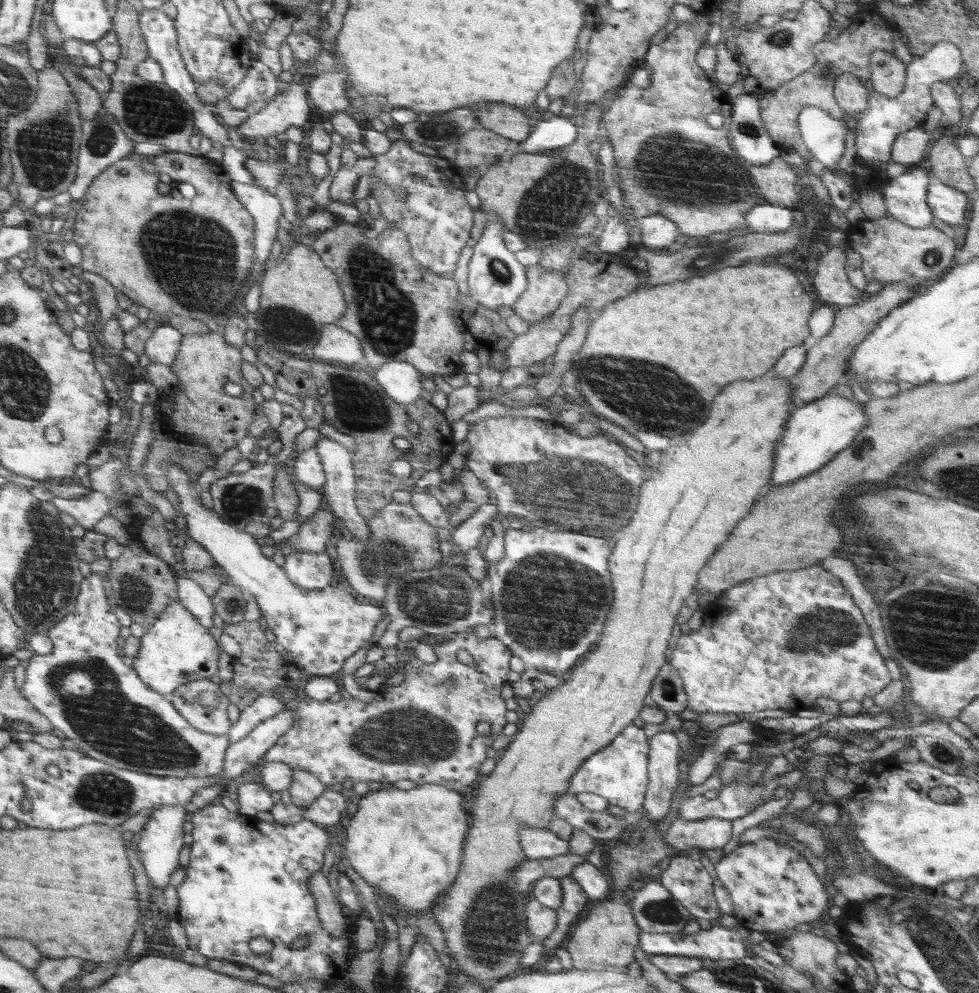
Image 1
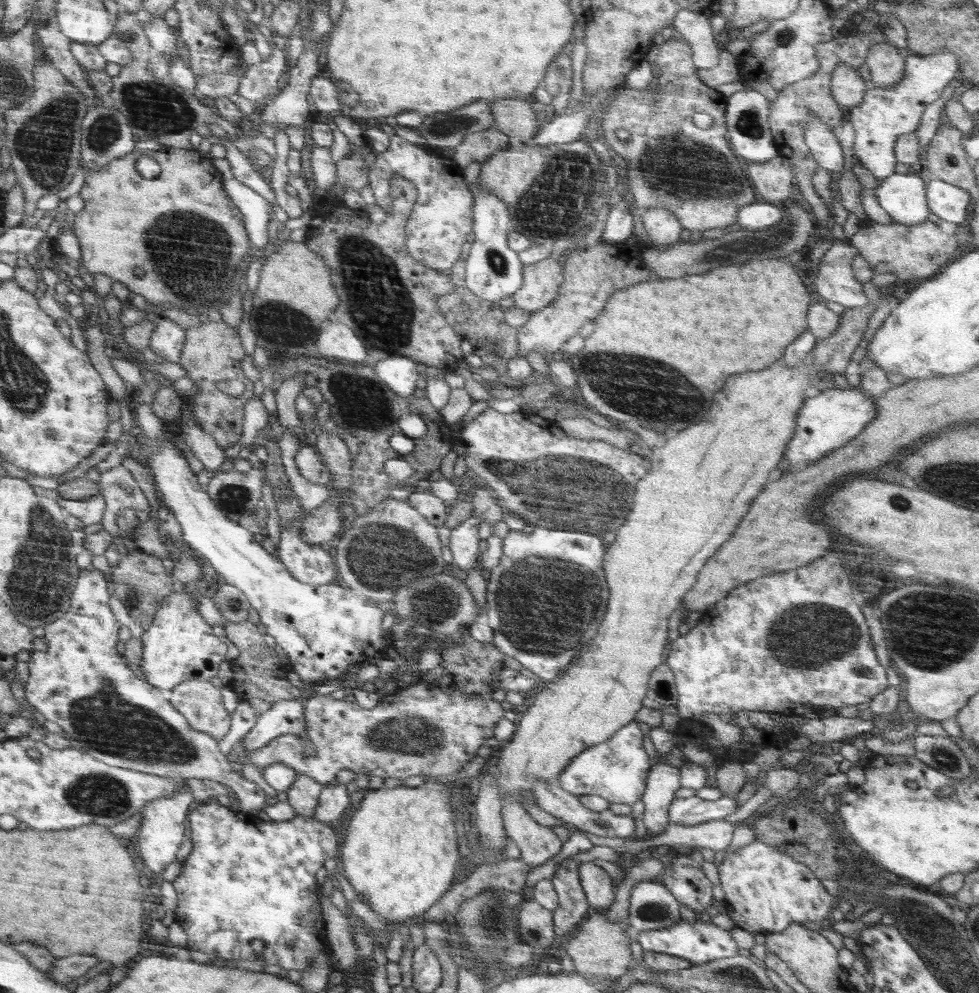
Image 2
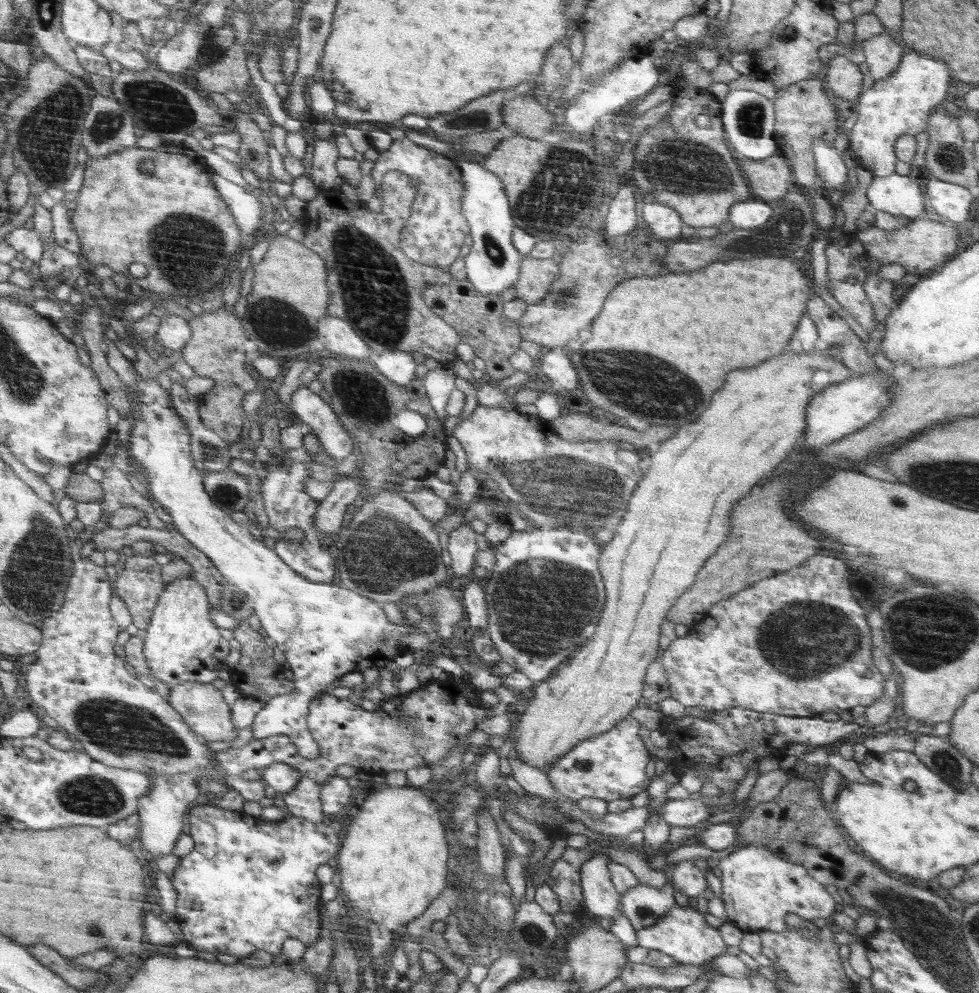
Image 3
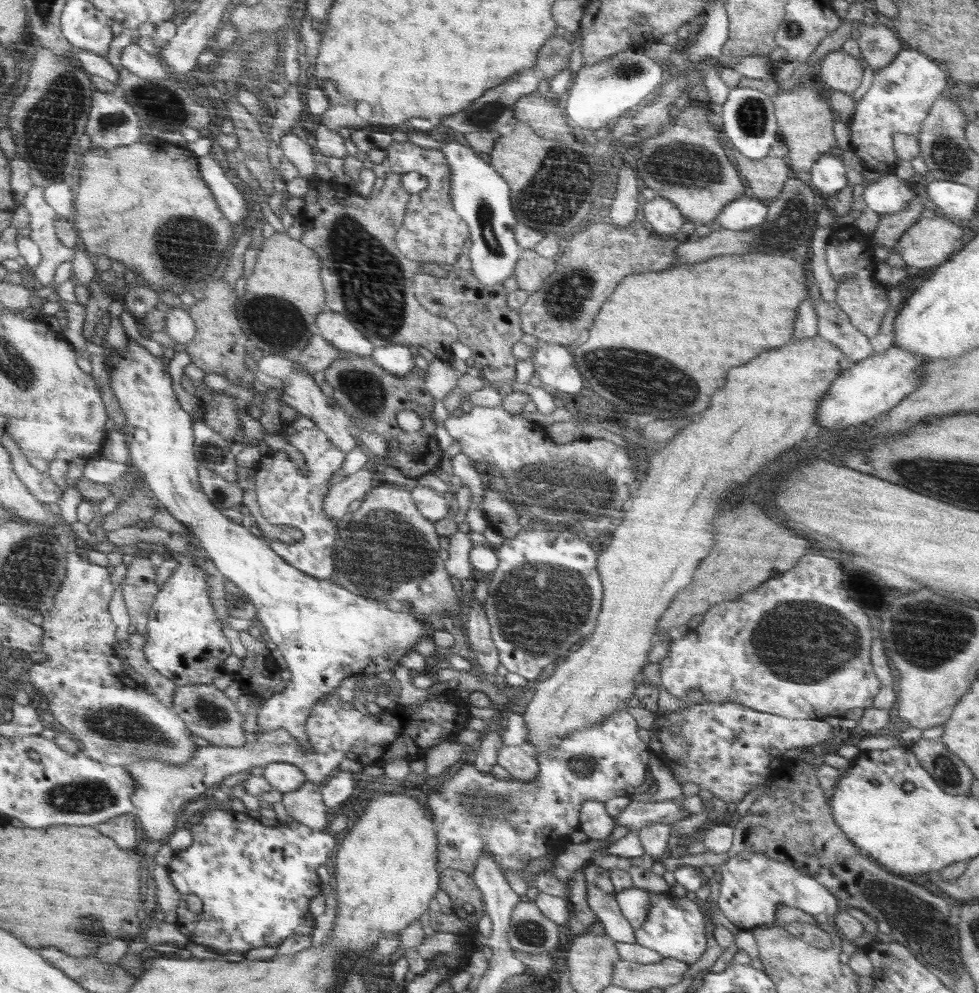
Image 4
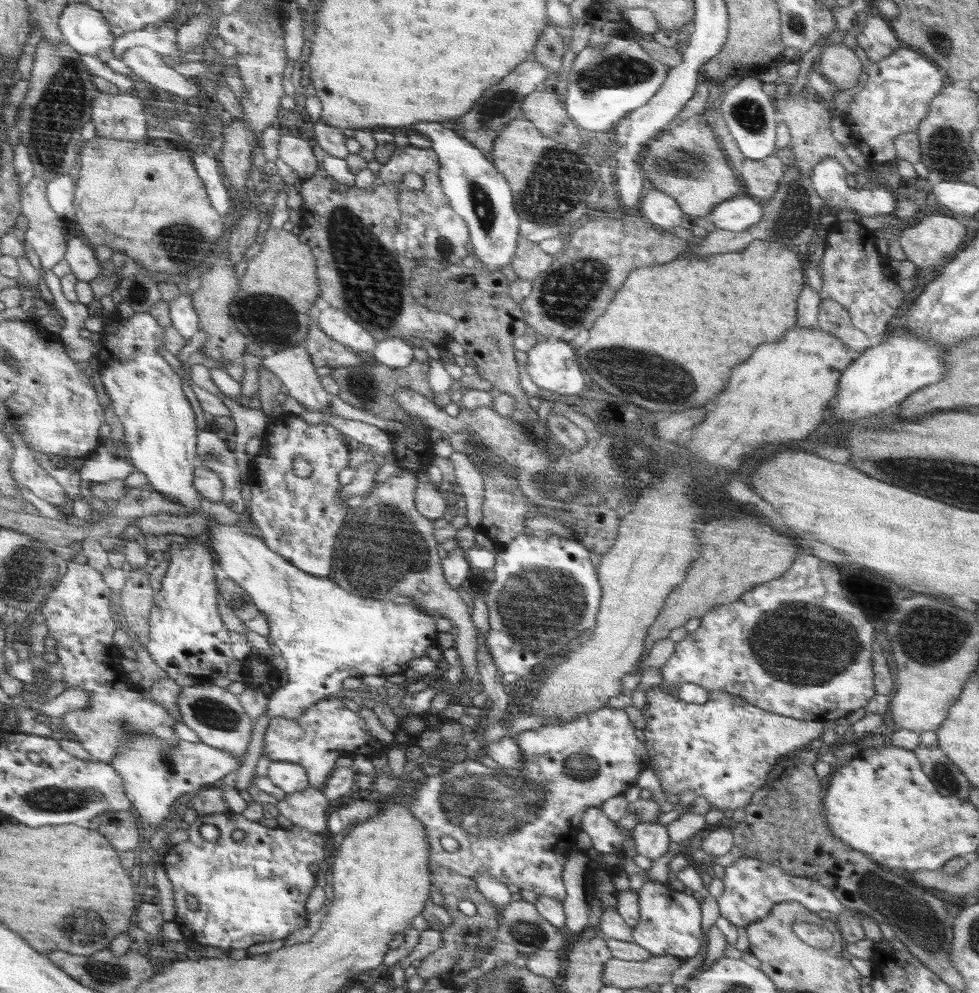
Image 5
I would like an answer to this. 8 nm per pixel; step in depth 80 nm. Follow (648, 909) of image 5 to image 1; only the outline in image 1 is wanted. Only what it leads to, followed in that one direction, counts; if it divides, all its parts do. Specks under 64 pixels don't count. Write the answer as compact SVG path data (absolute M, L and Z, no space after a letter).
M712 926L708 931L700 929L692 935L682 935L681 933L641 933L640 944L644 952L648 955L674 955L701 958L702 960L730 960L744 957L747 952L738 931L729 930L720 926Z

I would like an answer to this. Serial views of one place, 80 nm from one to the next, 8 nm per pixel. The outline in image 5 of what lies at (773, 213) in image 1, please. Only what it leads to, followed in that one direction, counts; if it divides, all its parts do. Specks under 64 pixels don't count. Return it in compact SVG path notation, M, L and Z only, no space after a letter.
M740 194L725 200L712 209L708 218L722 230L741 232L762 219L763 202L752 200L752 196Z

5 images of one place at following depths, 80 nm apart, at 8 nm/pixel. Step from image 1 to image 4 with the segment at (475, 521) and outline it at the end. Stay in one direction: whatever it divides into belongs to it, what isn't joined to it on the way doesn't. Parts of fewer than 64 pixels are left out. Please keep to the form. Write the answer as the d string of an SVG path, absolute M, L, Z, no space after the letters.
M456 531L449 538L449 558L446 560L449 575L455 576L458 580L472 579L473 566L469 555L472 550L470 533Z

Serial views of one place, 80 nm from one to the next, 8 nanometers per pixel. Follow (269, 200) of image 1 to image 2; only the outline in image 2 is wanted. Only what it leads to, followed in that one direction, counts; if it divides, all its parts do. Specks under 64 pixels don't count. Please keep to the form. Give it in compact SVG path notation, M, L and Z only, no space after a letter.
M223 180L223 184L230 200L233 200L234 206L242 214L242 221L248 229L255 253L264 254L268 244L268 222L272 214L272 204L261 193L257 193L239 180Z

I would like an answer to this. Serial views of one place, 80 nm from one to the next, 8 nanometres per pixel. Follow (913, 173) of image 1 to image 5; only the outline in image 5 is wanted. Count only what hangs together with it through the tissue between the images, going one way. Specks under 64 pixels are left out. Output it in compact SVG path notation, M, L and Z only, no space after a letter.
M833 158L821 160L812 169L809 179L812 181L814 190L826 200L824 206L835 210L842 214L853 213L860 218L864 216L880 216L891 214L896 207L897 201L903 197L903 189L890 190L883 185L872 189L864 189L863 187L848 187L846 184L847 170Z

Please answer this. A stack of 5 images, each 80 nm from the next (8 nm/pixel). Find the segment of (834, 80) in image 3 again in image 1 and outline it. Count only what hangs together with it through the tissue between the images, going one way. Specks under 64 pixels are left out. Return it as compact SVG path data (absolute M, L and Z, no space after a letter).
M849 72L837 76L833 86L835 106L846 114L846 118L857 116L867 109L869 93L863 82Z

